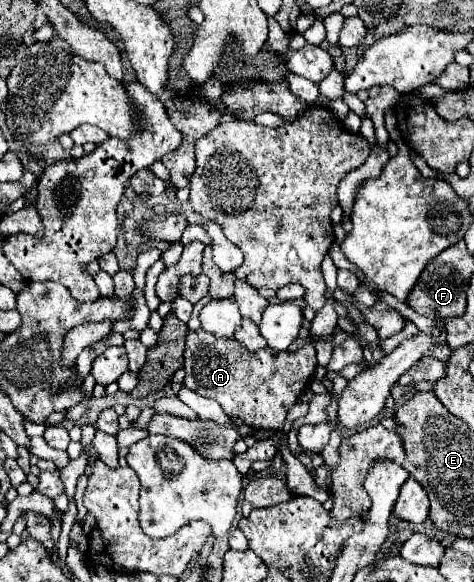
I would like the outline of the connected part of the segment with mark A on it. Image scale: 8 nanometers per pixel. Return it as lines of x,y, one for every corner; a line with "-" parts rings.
190,331
186,337
186,351
184,351
184,385
196,391
202,397
210,397
220,403
226,415
238,417
242,423
250,425
254,431
282,431
286,425
288,411
298,403
302,393
308,389
308,381
314,375
318,361
314,343
300,347
298,351
276,351
270,347
258,349
256,353
248,351
244,345
236,343
236,339
218,339
208,335
206,331

